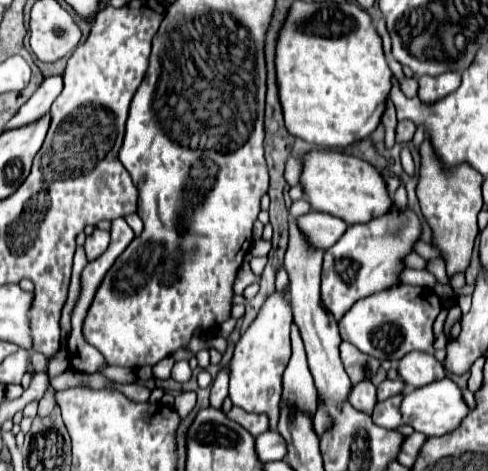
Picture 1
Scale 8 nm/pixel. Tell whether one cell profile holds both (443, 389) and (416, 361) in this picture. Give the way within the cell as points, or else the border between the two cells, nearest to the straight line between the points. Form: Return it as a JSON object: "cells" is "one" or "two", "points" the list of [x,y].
{"cells":"two","points":[[408,389],[422,388],[423,386],[427,386],[427,384],[431,384],[431,382],[443,380],[443,378],[446,378],[447,376]]}

